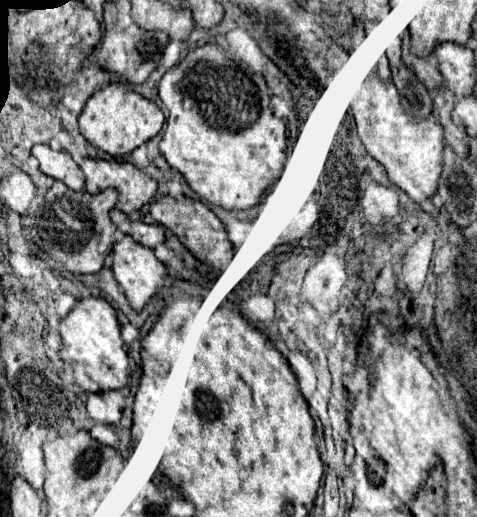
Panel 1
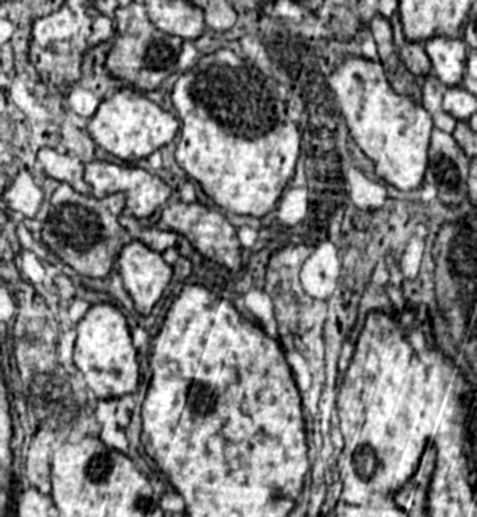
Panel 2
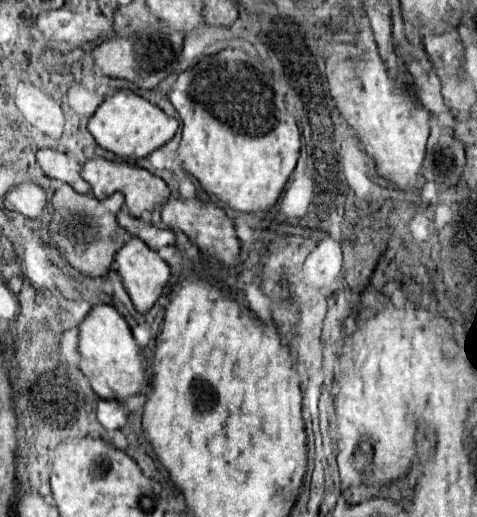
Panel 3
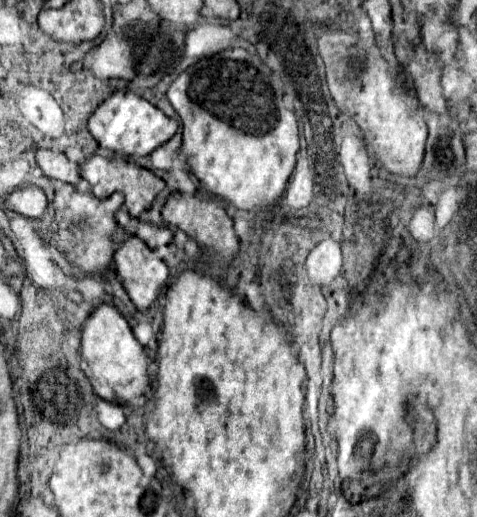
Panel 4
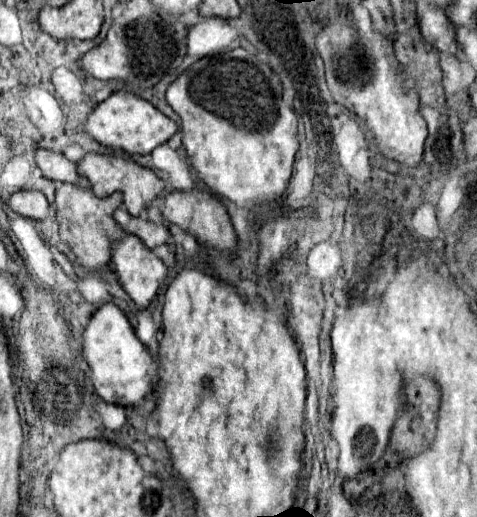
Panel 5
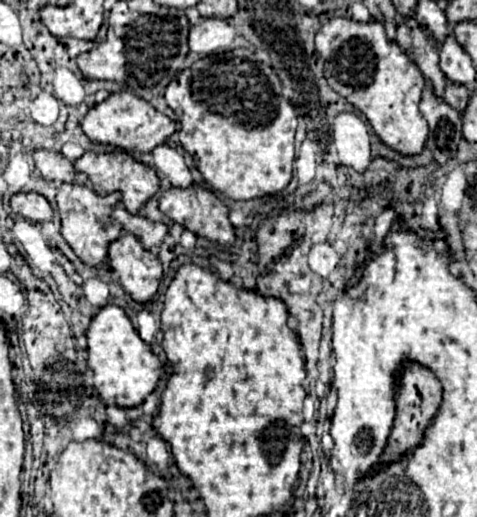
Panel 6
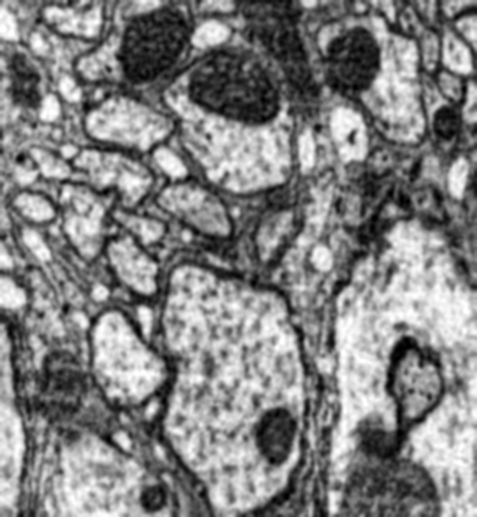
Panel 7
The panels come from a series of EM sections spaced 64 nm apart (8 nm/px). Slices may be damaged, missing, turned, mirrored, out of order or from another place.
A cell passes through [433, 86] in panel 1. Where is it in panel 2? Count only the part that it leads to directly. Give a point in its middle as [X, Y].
[413, 55]

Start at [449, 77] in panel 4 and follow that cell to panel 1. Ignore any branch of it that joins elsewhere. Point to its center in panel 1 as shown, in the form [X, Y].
[468, 115]

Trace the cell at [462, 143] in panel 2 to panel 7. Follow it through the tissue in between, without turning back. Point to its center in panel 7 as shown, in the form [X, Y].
[453, 88]

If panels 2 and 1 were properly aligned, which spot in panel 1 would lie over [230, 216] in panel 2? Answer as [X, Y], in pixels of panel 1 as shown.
[216, 208]

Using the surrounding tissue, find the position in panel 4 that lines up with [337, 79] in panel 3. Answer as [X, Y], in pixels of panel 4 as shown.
[337, 79]

